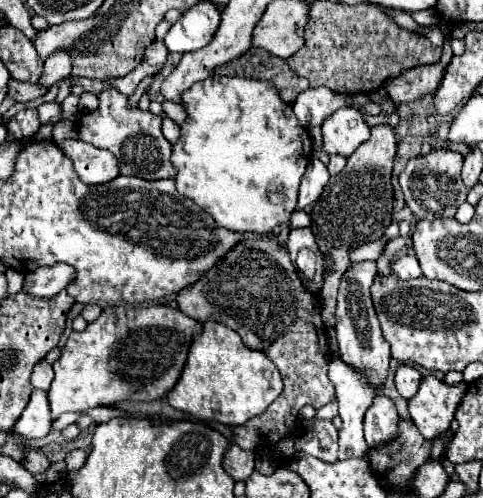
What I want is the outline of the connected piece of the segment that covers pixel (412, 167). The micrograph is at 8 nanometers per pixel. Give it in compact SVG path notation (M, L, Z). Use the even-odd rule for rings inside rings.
M431 150L425 156L411 158L399 176L399 184L405 196L405 204L413 212L415 220L453 218L455 210L465 202L467 188L459 178L463 156L453 150Z

